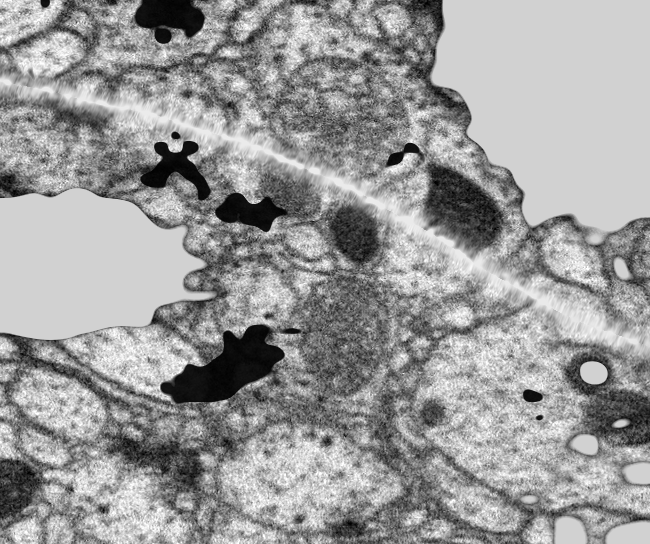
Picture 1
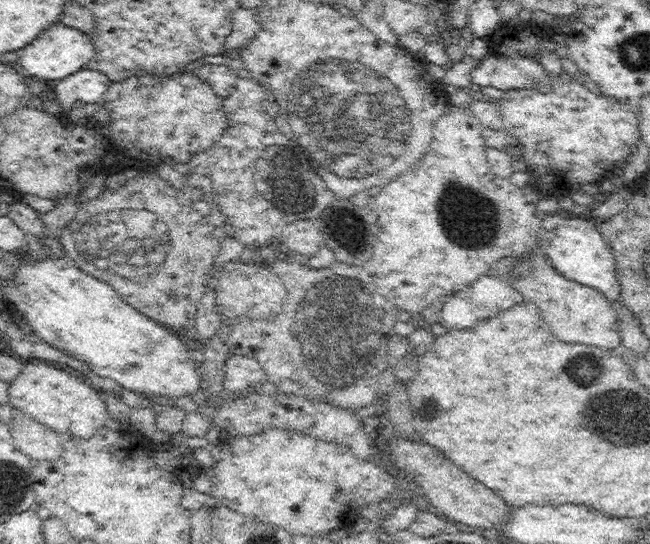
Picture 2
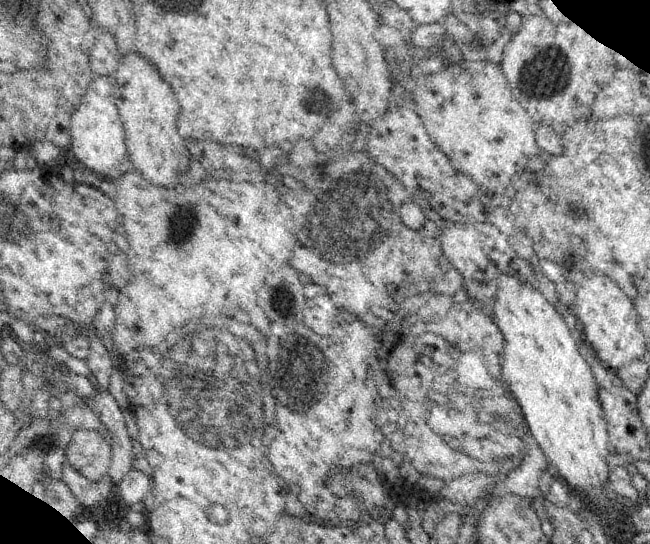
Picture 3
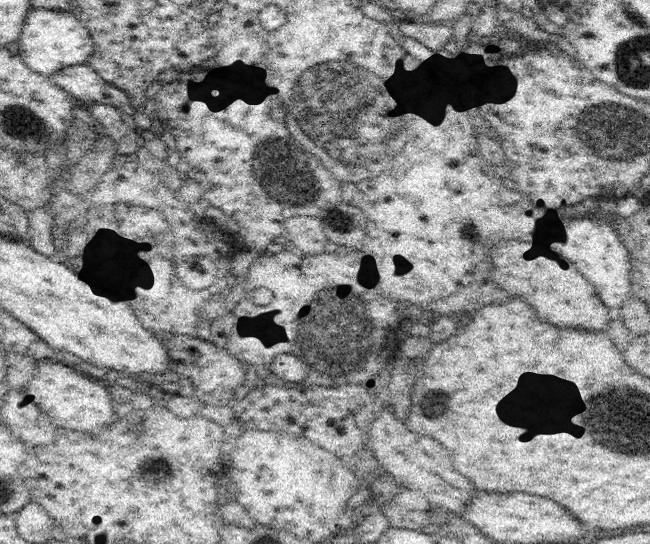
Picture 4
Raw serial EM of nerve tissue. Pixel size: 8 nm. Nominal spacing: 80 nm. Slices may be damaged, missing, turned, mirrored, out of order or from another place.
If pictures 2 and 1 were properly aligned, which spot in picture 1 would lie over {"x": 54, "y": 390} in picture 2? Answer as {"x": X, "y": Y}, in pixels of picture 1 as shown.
{"x": 59, "y": 392}

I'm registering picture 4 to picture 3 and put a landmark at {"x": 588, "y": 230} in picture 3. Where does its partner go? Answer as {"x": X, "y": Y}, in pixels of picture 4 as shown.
{"x": 137, "y": 460}

